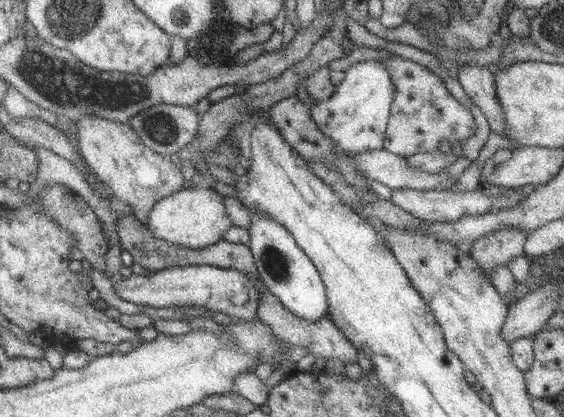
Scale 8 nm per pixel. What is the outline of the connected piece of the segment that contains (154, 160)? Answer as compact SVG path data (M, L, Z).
M85 115L79 121L77 135L79 153L85 163L112 189L115 199L132 208L142 224L147 223L150 210L158 201L176 193L184 185L182 170L173 165L171 156L160 155L146 147L127 122Z

